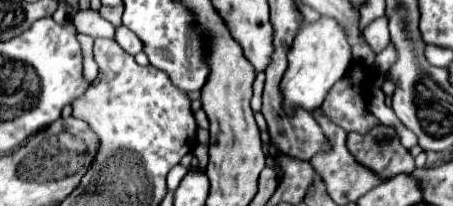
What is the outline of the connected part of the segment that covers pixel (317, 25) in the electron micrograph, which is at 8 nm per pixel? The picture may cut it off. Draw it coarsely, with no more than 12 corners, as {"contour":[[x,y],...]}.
{"contour":[[334,18],[302,22],[282,80],[308,112],[346,74],[352,50]]}

